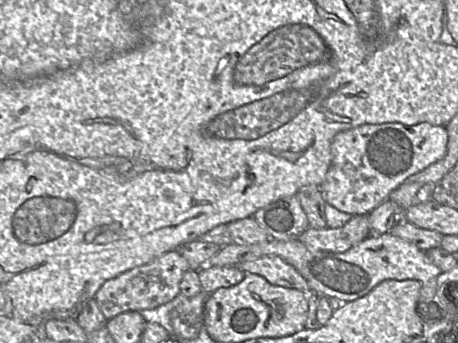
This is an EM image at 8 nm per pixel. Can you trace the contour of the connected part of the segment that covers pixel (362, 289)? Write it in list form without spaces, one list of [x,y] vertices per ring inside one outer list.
[[[390,232],[371,235],[341,253],[311,251],[298,238],[284,241],[268,239],[251,245],[231,243],[221,247],[209,259],[206,266],[237,266],[262,256],[279,256],[306,279],[312,293],[333,297],[342,303],[355,301],[367,295],[385,280],[417,280],[422,283],[418,303],[421,301],[431,303],[437,293],[436,278],[442,273],[442,270],[429,260],[425,252]]]

